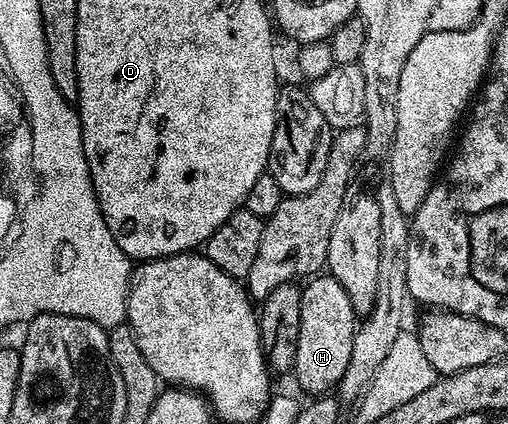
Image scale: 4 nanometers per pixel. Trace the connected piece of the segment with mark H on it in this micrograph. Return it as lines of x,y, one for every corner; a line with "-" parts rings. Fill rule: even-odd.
318,274
305,281
300,306
300,334
296,347
296,356
292,367
292,375
298,379
298,384
311,397
330,394
337,389
344,378
344,370
348,370
348,361
352,359
352,342
356,331
356,313
348,294
344,294
344,286
336,282
329,274

